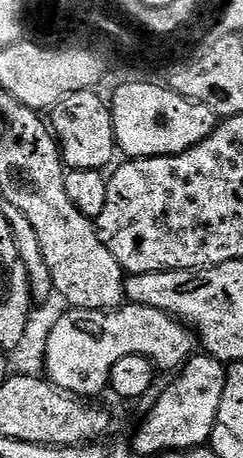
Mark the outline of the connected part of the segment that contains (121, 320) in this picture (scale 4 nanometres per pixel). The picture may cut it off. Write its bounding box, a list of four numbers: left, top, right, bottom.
[44,303,198,398]

